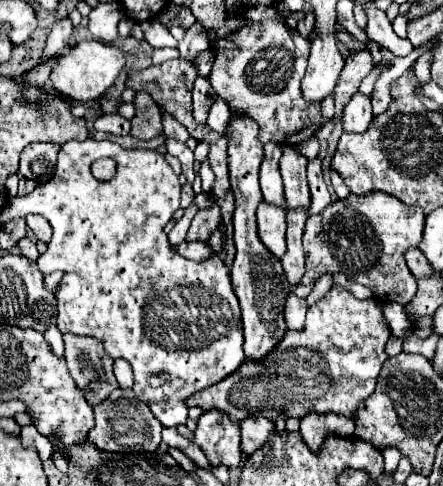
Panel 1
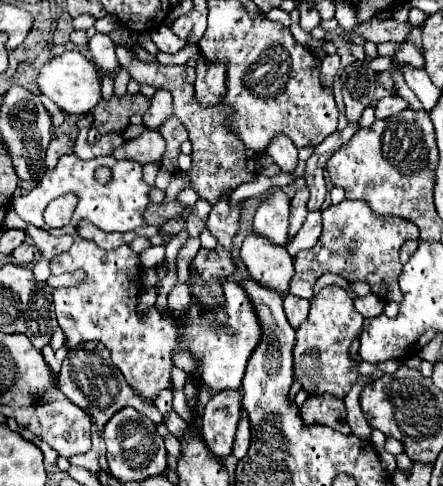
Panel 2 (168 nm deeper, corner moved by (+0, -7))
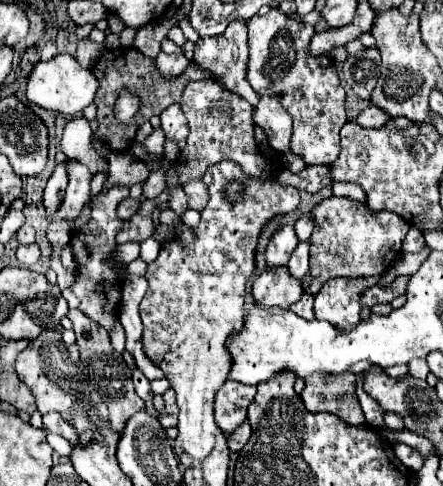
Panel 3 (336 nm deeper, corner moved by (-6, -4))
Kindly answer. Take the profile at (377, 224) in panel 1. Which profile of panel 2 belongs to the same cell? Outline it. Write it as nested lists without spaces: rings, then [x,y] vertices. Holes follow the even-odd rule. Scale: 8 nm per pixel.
[[[344,200],[338,206],[330,206],[322,210],[324,230],[314,248],[298,252],[294,258],[294,276],[290,282],[290,294],[310,300],[314,282],[326,274],[340,274],[346,280],[362,280],[370,284],[372,294],[380,296],[386,302],[402,302],[404,294],[398,286],[398,276],[402,272],[402,264],[398,260],[400,244],[408,240],[420,240],[420,232],[416,224],[404,220],[400,216],[382,216],[372,212],[372,208],[364,200]]]

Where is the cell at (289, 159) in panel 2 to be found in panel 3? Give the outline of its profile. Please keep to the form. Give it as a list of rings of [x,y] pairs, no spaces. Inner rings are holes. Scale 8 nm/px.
[[[262,95],[258,107],[254,107],[252,119],[260,125],[268,135],[268,143],[272,149],[288,149],[292,135],[292,119],[286,109],[280,105],[278,97]]]

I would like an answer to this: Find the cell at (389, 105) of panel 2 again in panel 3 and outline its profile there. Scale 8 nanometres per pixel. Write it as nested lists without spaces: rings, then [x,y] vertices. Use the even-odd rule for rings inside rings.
[[[372,105],[366,107],[366,109],[354,119],[354,123],[360,125],[360,127],[364,127],[364,129],[378,129],[378,127],[382,127],[386,121],[388,121],[386,113],[382,113],[380,109],[374,109]]]

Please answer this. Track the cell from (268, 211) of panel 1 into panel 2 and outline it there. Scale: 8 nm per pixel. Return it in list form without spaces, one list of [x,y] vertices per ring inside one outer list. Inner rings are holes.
[[[250,234],[240,248],[240,260],[246,264],[248,274],[254,280],[268,288],[274,288],[282,296],[288,294],[294,260],[286,252],[286,246],[274,244],[266,236]]]

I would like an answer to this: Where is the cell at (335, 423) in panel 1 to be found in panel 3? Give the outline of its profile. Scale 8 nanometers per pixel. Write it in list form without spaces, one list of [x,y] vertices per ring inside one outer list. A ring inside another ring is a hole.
[[[350,371],[338,373],[338,375],[314,373],[314,375],[308,375],[304,379],[304,383],[306,383],[306,387],[300,393],[300,397],[310,413],[332,413],[336,417],[342,417],[342,421],[346,421],[350,425],[364,423],[364,413],[360,409],[358,397],[356,397],[356,375],[354,373],[350,373]]]

